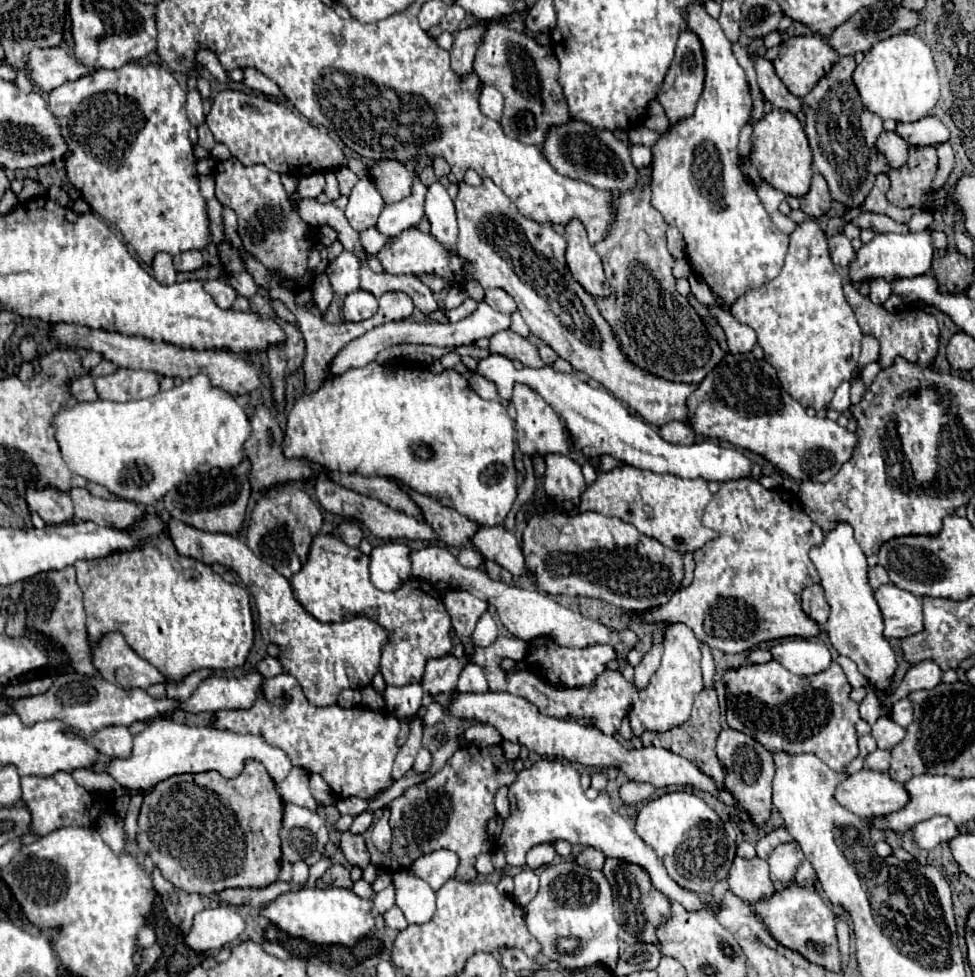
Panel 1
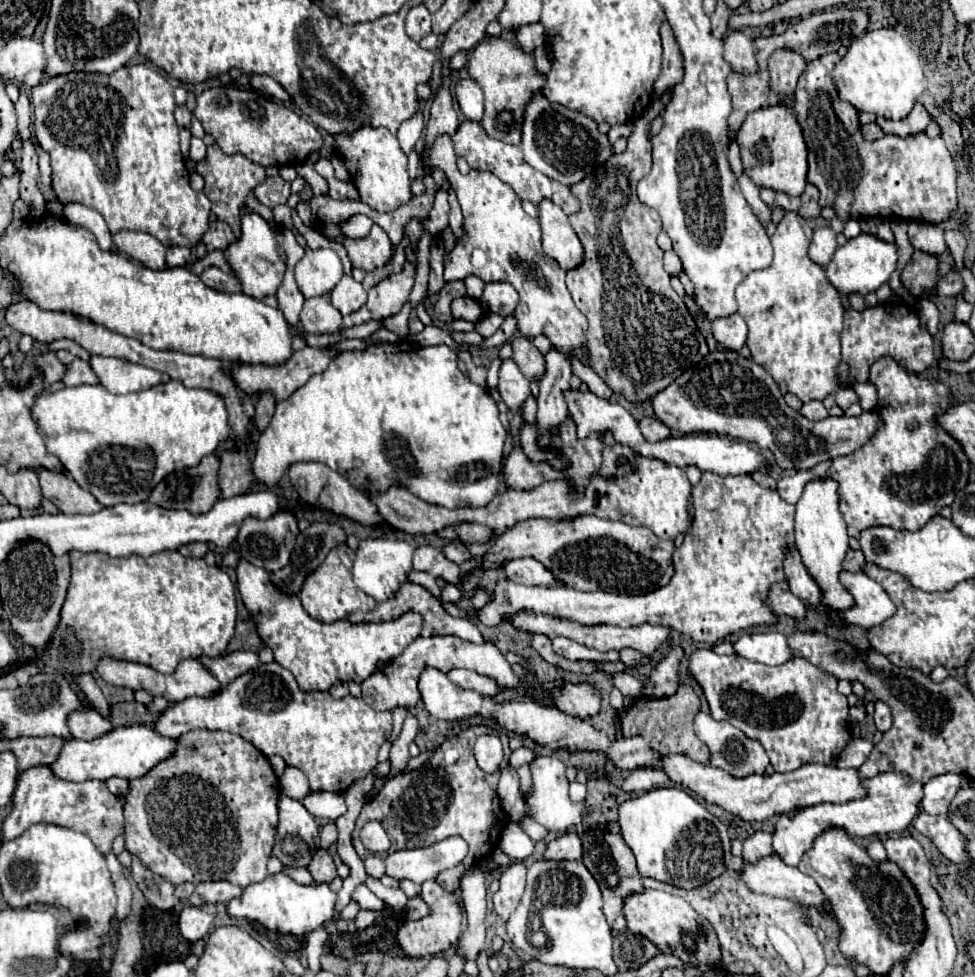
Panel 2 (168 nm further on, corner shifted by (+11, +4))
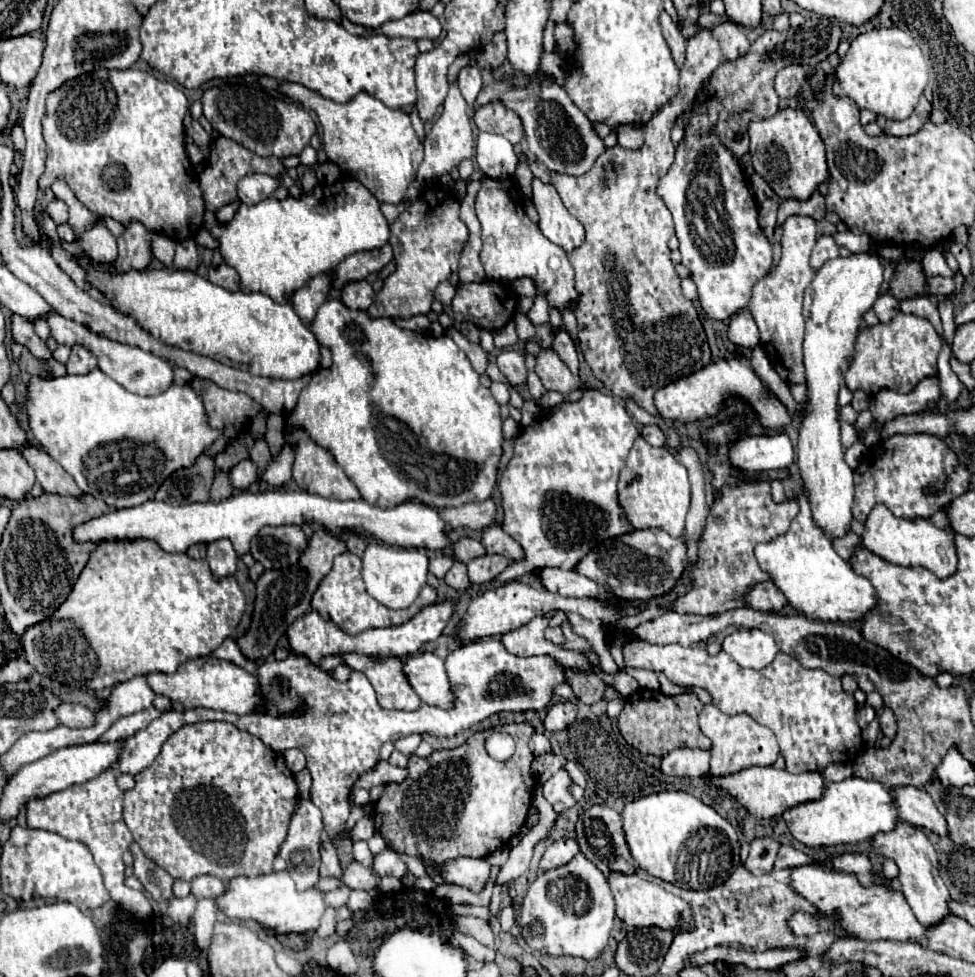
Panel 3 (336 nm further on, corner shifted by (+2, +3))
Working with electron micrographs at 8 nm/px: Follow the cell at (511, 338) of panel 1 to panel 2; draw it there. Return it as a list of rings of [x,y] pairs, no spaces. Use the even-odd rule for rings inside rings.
[[[515,337],[511,345],[513,345],[513,361],[521,369],[521,373],[529,381],[541,381],[541,377],[545,375],[545,359],[539,353],[539,349],[527,337]]]

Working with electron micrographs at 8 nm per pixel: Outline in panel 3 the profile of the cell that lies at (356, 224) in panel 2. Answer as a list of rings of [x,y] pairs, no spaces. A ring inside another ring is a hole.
[[[342,176],[332,186],[318,188],[318,192],[314,188],[310,196],[302,196],[300,200],[290,196],[286,200],[268,198],[254,206],[240,204],[240,208],[236,210],[234,218],[228,224],[220,224],[212,212],[206,212],[204,226],[220,240],[220,254],[224,262],[234,270],[238,270],[240,290],[262,292],[278,304],[284,304],[284,298],[292,296],[316,274],[336,268],[346,256],[364,250],[382,248],[390,236],[390,226],[380,212],[380,202],[358,180],[348,176]]]

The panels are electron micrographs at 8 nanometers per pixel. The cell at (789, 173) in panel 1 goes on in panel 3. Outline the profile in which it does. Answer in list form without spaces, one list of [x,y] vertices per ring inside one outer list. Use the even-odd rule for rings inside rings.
[[[784,108],[770,118],[750,122],[748,136],[754,170],[780,198],[806,200],[818,188],[818,184],[828,178],[824,142],[812,120],[800,108]]]

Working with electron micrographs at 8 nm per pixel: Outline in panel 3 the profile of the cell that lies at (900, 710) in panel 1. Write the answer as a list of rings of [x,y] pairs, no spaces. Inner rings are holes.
[[[884,708],[882,716],[880,716],[880,728],[882,728],[884,736],[894,738],[894,734],[896,734],[896,718],[894,718],[894,712],[890,708]]]

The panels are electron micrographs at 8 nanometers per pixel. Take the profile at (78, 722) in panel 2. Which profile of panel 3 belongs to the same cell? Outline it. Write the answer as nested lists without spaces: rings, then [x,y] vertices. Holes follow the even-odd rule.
[[[62,704],[58,706],[58,720],[68,728],[90,728],[96,724],[96,716],[90,708],[82,704]]]

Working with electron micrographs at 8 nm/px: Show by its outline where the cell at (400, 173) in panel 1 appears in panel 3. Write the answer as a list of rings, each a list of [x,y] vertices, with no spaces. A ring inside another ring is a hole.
[[[280,82],[278,90],[290,100],[316,112],[322,124],[322,144],[328,158],[340,168],[354,172],[356,180],[360,180],[378,202],[398,204],[404,198],[406,188],[416,178],[418,166],[424,158],[422,144],[414,134],[408,114],[390,110],[364,92],[348,104],[336,104],[294,82]]]

